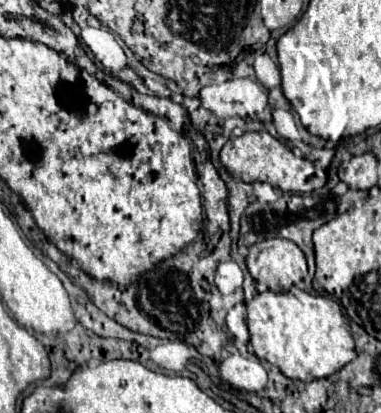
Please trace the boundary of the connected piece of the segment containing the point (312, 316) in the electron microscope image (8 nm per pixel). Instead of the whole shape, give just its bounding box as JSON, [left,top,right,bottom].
[248,287,356,381]

